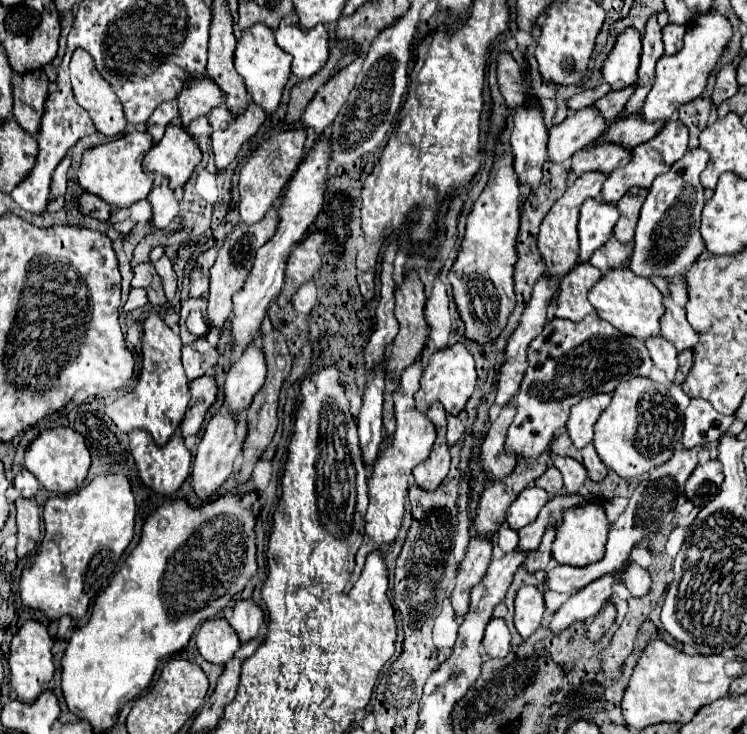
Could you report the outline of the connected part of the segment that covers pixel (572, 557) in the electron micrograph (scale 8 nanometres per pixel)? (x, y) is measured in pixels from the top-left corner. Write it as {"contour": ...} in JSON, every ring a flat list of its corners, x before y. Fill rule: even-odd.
{"contour":[[587,502,575,508,567,508,563,512,563,522,559,524,557,536,553,542,553,558,569,566,585,566,585,564,601,560,605,554,607,530,609,530,609,520,601,504]]}

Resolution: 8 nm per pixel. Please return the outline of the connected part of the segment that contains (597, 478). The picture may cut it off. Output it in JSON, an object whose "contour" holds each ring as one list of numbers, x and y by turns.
{"contour":[[593,444,585,446,585,448,581,450,581,458,583,458,583,460,581,460,583,466,587,468,589,478,591,478,593,482,601,482,601,480,605,478,605,474,607,474,607,468,605,468,605,464,601,462,601,458,597,456,595,446,593,446]]}

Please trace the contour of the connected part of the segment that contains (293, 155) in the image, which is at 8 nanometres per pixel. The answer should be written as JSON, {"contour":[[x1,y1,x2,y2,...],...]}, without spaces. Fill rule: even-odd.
{"contour":[[287,130,259,144,259,148,251,154,251,158,239,172,239,194,241,194,239,210,241,220,245,224,255,224,257,220,263,220,265,214,275,206,285,184,289,182,297,164,301,162,303,154,305,154,305,130]]}

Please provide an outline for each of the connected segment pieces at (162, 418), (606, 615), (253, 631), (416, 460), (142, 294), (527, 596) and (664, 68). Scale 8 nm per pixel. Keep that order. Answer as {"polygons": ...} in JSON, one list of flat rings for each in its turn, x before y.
{"polygons":[[[157,314,149,316,143,322,143,346,141,346,141,356,143,356,143,368,137,386,123,398,107,406,107,416,117,424,121,432,131,432,135,428,147,430,155,444,163,446,175,428,181,424,185,408,191,400,189,392,189,380,183,372,181,364,181,338,175,334]],[[605,604,605,608,601,608,601,612,587,626,587,638,597,642,611,628,615,618,617,618,617,608,613,604]],[[239,600,239,602,235,602,231,626,237,630,239,640,243,644,257,636,259,628,263,626,263,622,265,622,265,614,253,600]],[[421,358,409,366,401,374,401,390,395,392,395,418,397,418,397,430,393,436,391,446,383,448,383,454,377,458,373,472,369,476,369,508,365,516,365,540,357,552,357,564,353,574,363,572,365,558,373,550,383,550,391,546,397,540,399,528,403,524,403,514,405,514,405,500,407,500,407,490,413,480,413,468,429,458,429,452,435,442,435,426,431,420,417,412,415,408,415,394,419,390,419,380,421,380]],[[131,288,129,298,127,298,123,310,125,310,125,312,131,312,131,310,135,310,135,308,139,308,139,306,145,306,147,302,149,302,149,300,147,300,147,292,145,292,145,290,142,288]],[[523,586,515,598,515,628,527,638,537,632,545,614,543,594,535,586]],[[711,10,705,16,697,16,697,20,687,28,683,50,673,56,661,56,657,62,655,84,641,108,641,116,645,118,645,122,655,122,655,120,669,122,671,114,679,106,695,100,705,90,707,76,713,70,715,62,719,60,729,38,731,38,731,24,725,16,717,14,715,10]]]}

